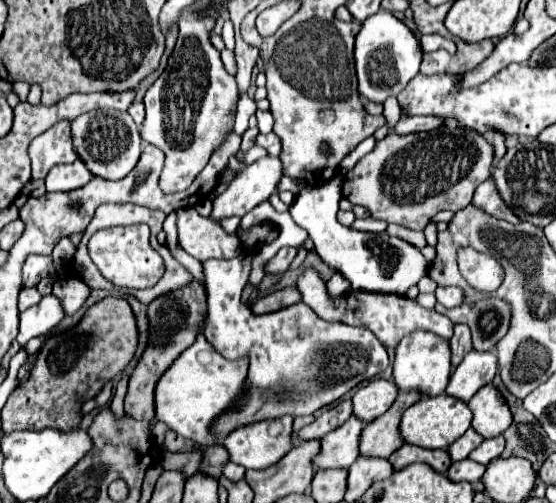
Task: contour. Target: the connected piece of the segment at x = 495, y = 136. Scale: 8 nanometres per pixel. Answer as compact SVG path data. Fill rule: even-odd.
M488 131L486 137L494 145L494 149L496 149L496 159L500 159L504 155L504 139L506 139L506 135L500 133L500 131Z

